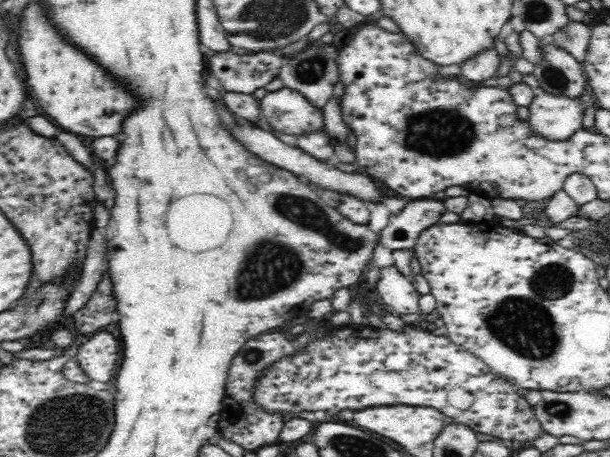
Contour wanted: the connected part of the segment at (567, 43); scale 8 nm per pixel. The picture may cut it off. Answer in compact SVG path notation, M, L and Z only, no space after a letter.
M568 19L568 23L562 29L550 33L548 39L545 38L544 41L564 48L566 52L570 52L579 62L582 62L590 47L591 26L592 23Z

